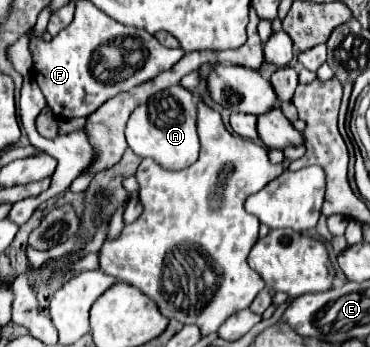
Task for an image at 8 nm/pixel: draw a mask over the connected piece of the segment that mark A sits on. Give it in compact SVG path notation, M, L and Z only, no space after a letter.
M171 86L159 94L155 94L149 102L139 106L129 122L127 122L127 144L141 158L153 158L161 166L169 170L183 170L197 160L199 154L199 138L195 126L195 102L191 92L181 86Z

